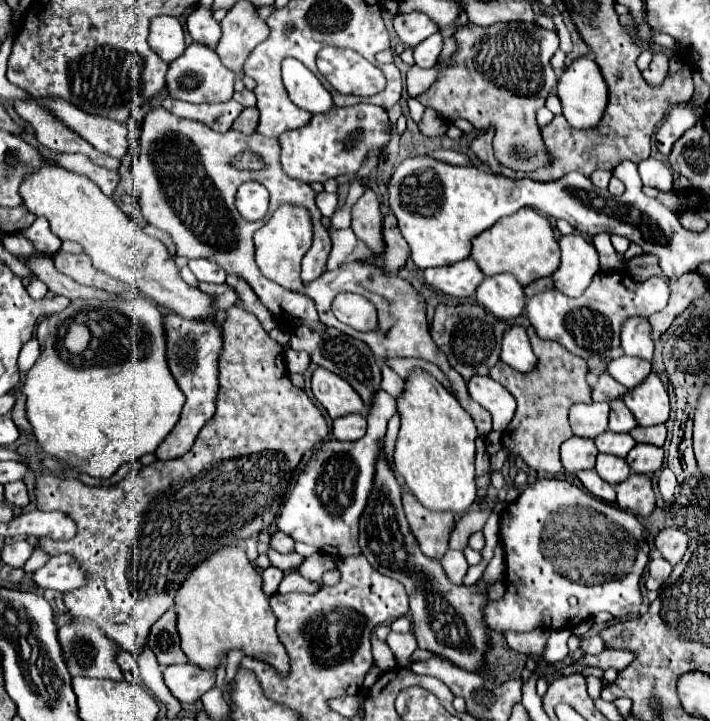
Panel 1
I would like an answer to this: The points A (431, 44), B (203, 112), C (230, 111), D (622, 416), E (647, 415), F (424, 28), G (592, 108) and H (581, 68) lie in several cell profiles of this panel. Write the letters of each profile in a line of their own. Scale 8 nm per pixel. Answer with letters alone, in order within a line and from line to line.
A
B C
D
E
F
G H

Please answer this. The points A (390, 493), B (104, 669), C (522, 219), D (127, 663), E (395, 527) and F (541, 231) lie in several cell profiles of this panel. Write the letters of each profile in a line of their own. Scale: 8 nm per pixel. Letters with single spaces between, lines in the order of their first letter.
A E
B
C F
D

